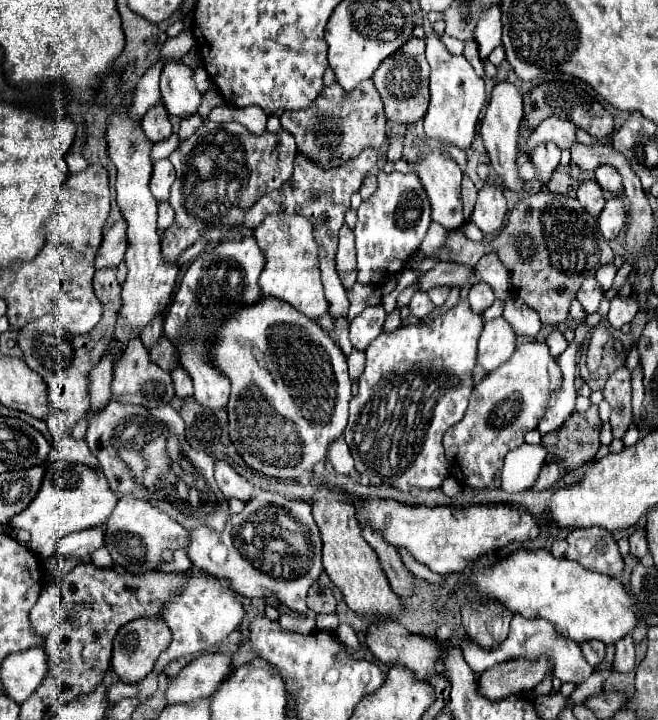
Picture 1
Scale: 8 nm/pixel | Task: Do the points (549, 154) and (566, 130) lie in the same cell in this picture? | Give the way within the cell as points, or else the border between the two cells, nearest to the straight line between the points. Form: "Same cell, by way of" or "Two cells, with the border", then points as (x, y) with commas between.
Two cells, with the border (530, 156), (537, 147), (544, 145), (544, 142), (554, 143), (562, 152)

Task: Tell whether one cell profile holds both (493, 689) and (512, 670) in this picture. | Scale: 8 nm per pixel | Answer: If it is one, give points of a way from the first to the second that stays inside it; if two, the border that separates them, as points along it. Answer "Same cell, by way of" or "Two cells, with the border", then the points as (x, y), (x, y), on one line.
Same cell, by way of (505, 677)

